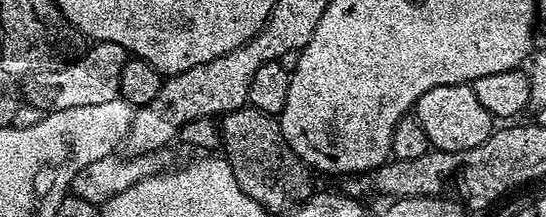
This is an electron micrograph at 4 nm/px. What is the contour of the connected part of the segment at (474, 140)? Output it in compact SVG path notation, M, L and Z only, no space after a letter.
M443 84L423 92L415 107L415 117L423 124L423 132L427 132L430 147L443 152L463 152L467 148L475 148L487 140L495 129L495 119L475 96L472 85Z

